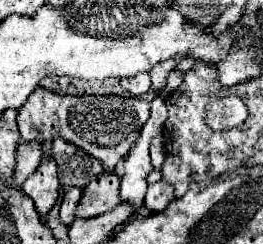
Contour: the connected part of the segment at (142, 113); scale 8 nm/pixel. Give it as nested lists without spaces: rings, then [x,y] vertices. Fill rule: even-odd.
[[[35,89],[27,103],[19,109],[17,123],[23,141],[43,141],[51,143],[55,137],[83,149],[91,157],[99,159],[107,169],[113,169],[115,163],[125,157],[139,137],[139,129],[149,117],[149,103],[133,97],[117,95],[57,95],[47,89]]]

